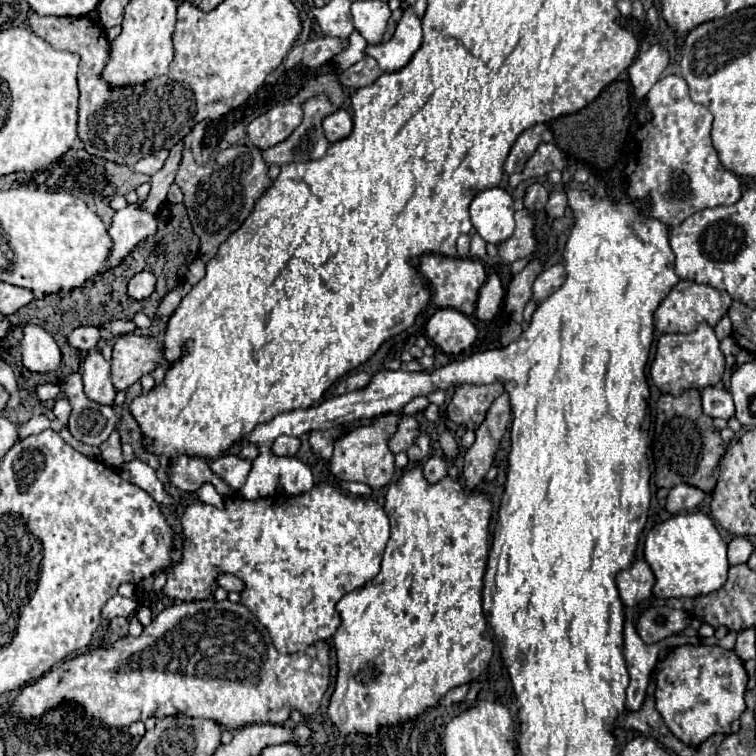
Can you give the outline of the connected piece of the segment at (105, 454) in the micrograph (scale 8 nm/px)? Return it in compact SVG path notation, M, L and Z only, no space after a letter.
M112 432L110 438L106 442L100 444L100 452L102 452L102 460L110 466L120 466L122 460L122 448L120 448L120 436L118 432Z

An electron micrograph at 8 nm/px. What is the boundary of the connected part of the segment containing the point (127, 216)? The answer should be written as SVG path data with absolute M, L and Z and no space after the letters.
M148 184L138 186L136 190L138 202L128 204L124 210L118 210L114 214L112 224L108 228L108 234L114 242L108 260L126 258L134 246L138 246L142 240L146 240L148 236L154 236L154 232L157 232L156 215L142 208L144 200L148 198L148 192L150 192Z

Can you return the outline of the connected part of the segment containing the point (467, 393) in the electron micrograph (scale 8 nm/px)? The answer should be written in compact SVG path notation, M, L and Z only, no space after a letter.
M500 382L494 384L460 384L448 402L444 414L448 420L452 420L458 426L464 426L468 430L476 430L486 410L490 408L492 400L498 398L504 392L504 386Z

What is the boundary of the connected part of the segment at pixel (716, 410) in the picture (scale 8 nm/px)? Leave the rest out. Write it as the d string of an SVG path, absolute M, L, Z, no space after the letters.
M704 388L702 390L702 410L710 418L732 418L734 416L734 402L732 396L724 388Z

